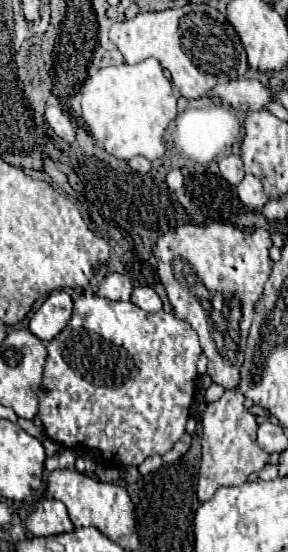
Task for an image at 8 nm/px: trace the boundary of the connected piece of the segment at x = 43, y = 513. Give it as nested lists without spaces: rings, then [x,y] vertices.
[[[39,498],[27,512],[23,524],[33,536],[53,536],[73,530],[65,504],[55,498]]]

